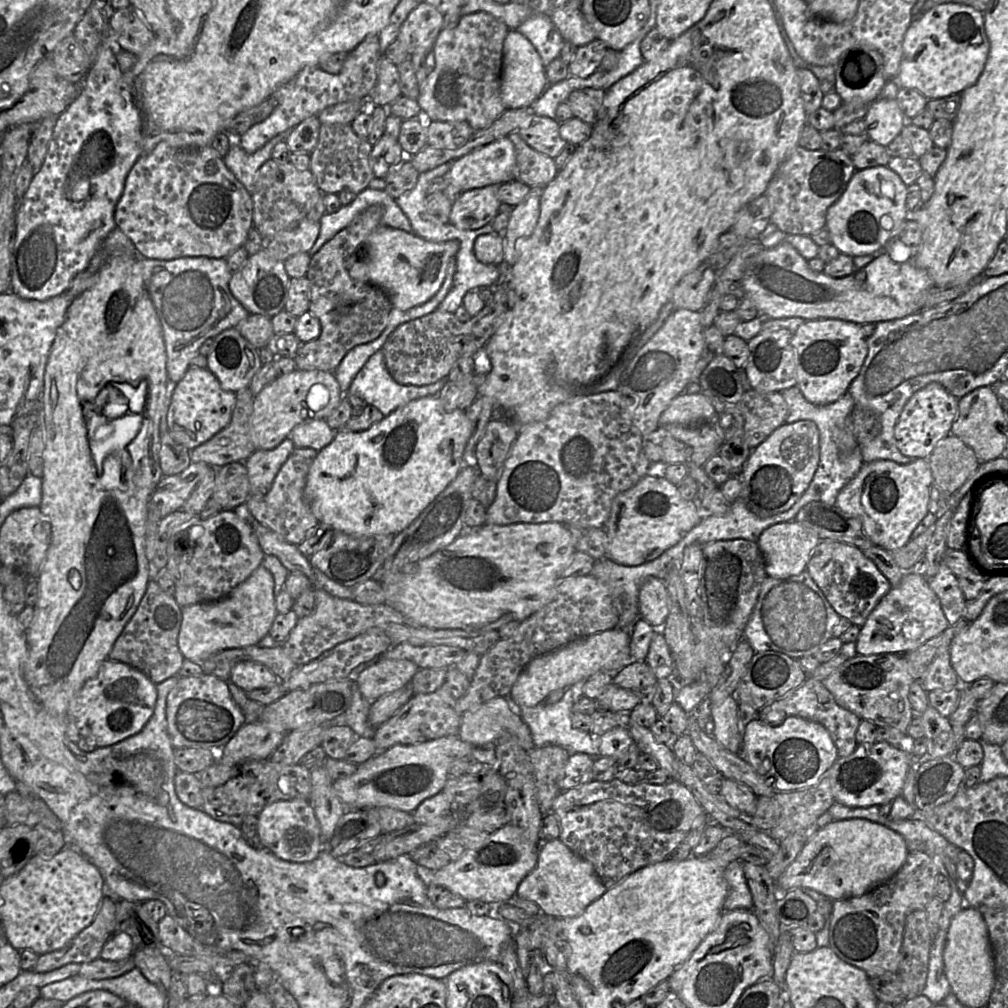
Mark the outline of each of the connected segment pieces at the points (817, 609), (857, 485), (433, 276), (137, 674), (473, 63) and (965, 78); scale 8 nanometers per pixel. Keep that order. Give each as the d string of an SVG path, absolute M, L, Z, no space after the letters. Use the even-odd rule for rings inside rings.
M808 570L786 578L767 576L762 584L753 612L744 629L746 639L756 652L777 651L793 659L814 656L833 637L833 628L840 615L833 609L822 590L810 576Z
M918 458L908 464L875 460L862 465L857 475L839 492L835 506L859 519L875 546L893 552L907 544L914 529L929 512L932 484L928 459Z
M381 225L368 237L364 253L350 267L350 276L381 288L393 307L407 310L432 298L441 287L447 266L459 250L459 241L431 242L414 233Z
M106 659L97 674L88 679L71 700L67 716L82 737L91 737L97 747L115 744L138 733L151 717L157 701L157 684L142 671Z
M478 11L462 16L458 25L452 29L443 28L433 47L432 51L435 55L435 68L428 74L426 80L419 86L418 104L421 108L422 115L426 121L444 121L444 122L467 122L474 131L482 130L490 126L506 109L501 99L501 72L503 63L503 43L509 32L509 27L493 15Z
M943 3L922 12L908 27L897 81L900 87L915 89L928 100L961 94L977 82L988 53L983 12L965 4Z

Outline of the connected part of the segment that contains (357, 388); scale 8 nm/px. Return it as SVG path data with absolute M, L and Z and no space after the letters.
M381 348L368 359L362 369L357 373L348 388L348 392L360 396L367 404L375 406L384 416L387 416L412 400L427 396L438 396L447 381L448 378L443 378L433 384L425 386L399 384L389 373Z

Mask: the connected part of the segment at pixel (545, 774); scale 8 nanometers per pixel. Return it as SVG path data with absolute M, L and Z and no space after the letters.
M555 745L535 747L527 753L534 768L537 799L544 816L551 811L555 798L563 793L557 785L557 779L570 753Z

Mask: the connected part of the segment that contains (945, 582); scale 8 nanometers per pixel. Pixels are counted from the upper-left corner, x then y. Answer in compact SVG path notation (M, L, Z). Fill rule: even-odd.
M942 561L936 575L928 579L928 584L938 597L949 626L955 625L963 618L967 602L959 586L958 578Z

